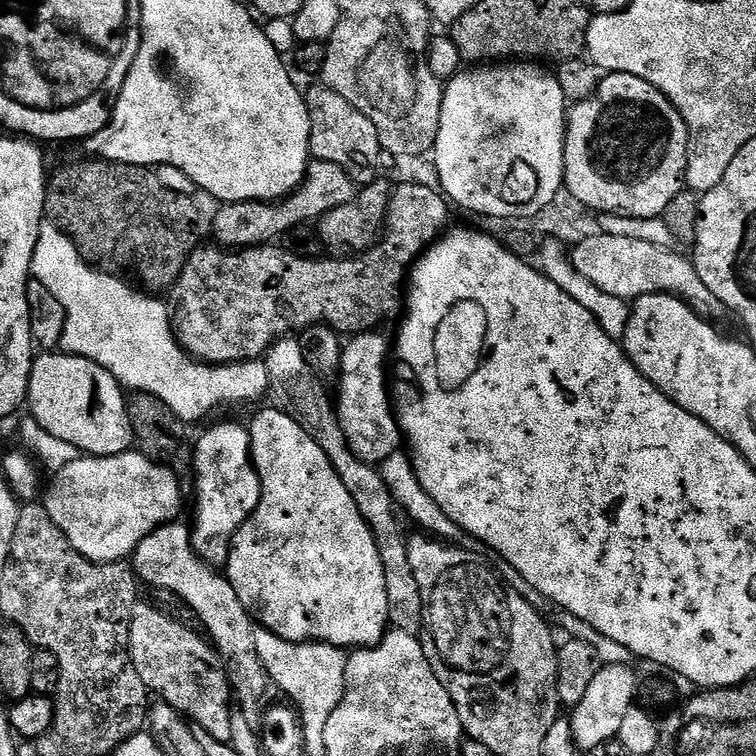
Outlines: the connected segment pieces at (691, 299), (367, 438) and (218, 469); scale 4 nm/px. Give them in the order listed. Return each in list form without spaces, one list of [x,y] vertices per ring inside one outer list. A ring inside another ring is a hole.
[[[604,232],[596,238],[589,238],[584,242],[571,245],[570,248],[574,270],[578,270],[584,278],[590,278],[590,282],[594,282],[594,286],[598,286],[598,290],[606,290],[606,294],[614,294],[614,298],[635,302],[640,296],[665,292],[668,296],[676,296],[680,300],[685,300],[705,320],[709,322],[719,321],[719,316],[725,315],[726,312],[724,303],[708,289],[706,282],[702,282],[702,278],[698,278],[695,263],[689,257],[687,260],[682,253],[684,252],[676,248],[654,246],[650,242],[641,239],[620,237]]]
[[[377,330],[375,332],[362,332],[353,335],[351,339],[345,343],[344,346],[344,367],[340,369],[338,377],[338,385],[340,384],[340,400],[338,396],[338,415],[340,418],[340,426],[344,431],[346,438],[348,439],[348,445],[350,450],[355,454],[358,459],[363,460],[365,464],[371,464],[378,466],[386,458],[390,458],[390,454],[394,454],[398,451],[402,444],[402,433],[400,425],[396,419],[396,413],[394,411],[394,405],[390,399],[390,340],[383,336],[383,331]]]
[[[218,424],[209,432],[204,432],[194,444],[194,473],[196,472],[196,525],[191,525],[192,545],[194,550],[213,566],[227,565],[228,555],[232,549],[232,540],[260,501],[260,475],[252,463],[252,440],[248,429],[240,424]]]

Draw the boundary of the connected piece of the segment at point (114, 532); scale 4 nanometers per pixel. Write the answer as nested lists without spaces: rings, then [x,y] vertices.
[[[129,450],[117,456],[90,456],[70,462],[60,472],[51,477],[52,485],[47,485],[42,503],[54,526],[66,534],[70,546],[78,550],[86,559],[95,564],[115,564],[124,562],[135,553],[136,547],[163,524],[173,523],[184,504],[180,493],[181,477],[172,469],[157,464],[139,450]]]

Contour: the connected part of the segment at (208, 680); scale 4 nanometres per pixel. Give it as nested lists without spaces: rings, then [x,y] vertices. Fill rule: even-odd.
[[[140,602],[137,603],[132,615],[128,649],[134,662],[134,670],[138,670],[138,678],[142,678],[142,682],[153,697],[174,706],[174,710],[178,710],[192,724],[202,726],[206,734],[211,734],[214,738],[218,738],[218,742],[226,744],[232,739],[234,711],[234,693],[228,681],[228,670],[215,647],[195,627],[193,628],[187,628],[186,625],[179,624],[174,617],[167,616],[166,613]]]

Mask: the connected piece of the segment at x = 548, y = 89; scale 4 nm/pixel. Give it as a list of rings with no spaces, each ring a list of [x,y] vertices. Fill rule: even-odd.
[[[536,62],[472,66],[447,81],[434,149],[439,191],[453,205],[508,222],[530,220],[563,189],[568,101],[555,73]]]

